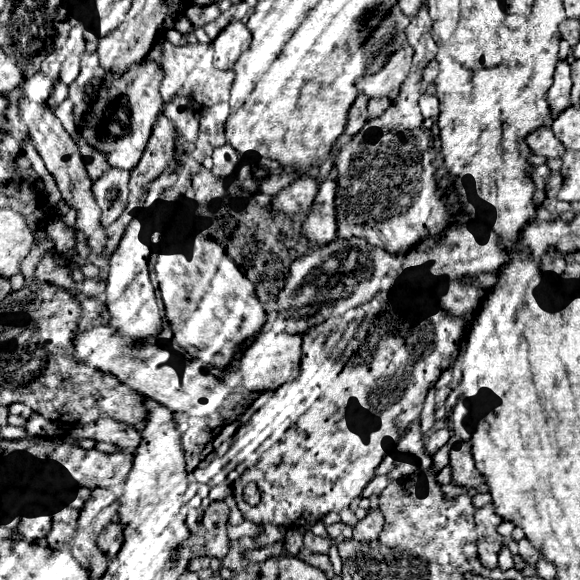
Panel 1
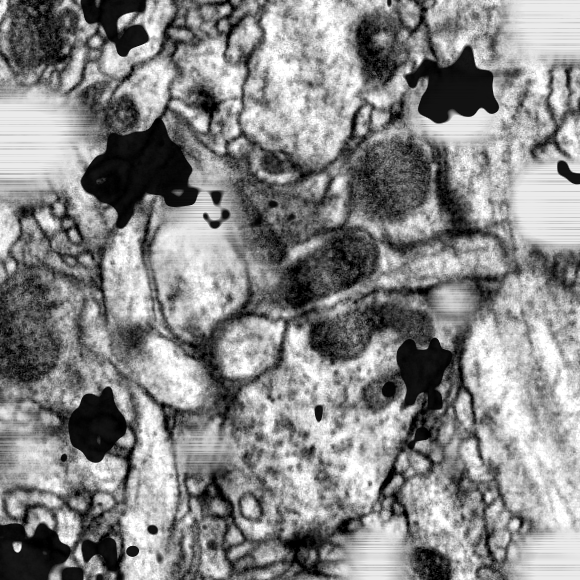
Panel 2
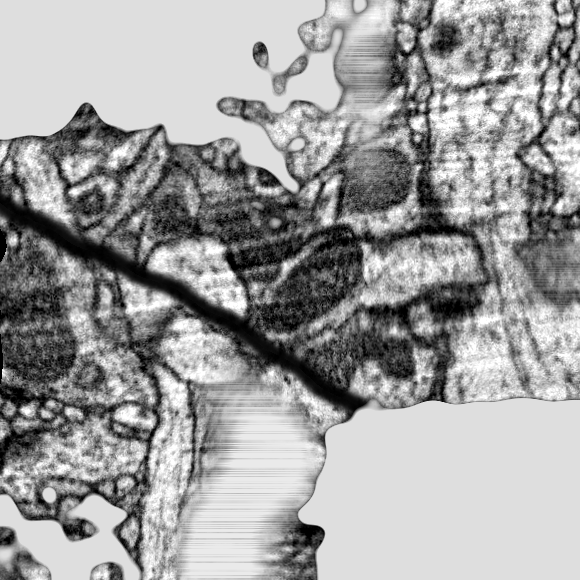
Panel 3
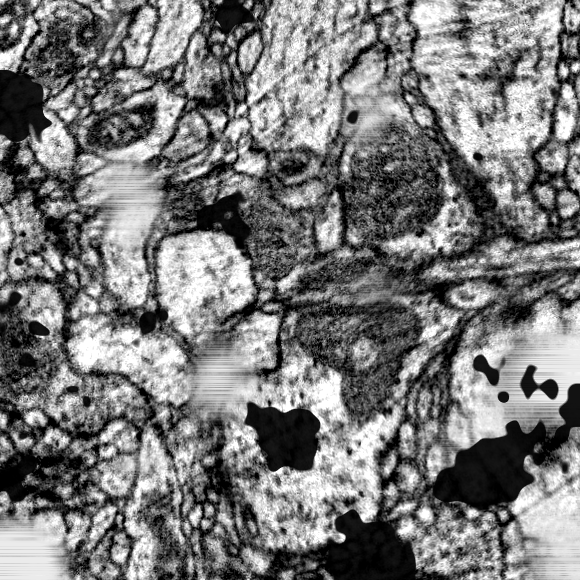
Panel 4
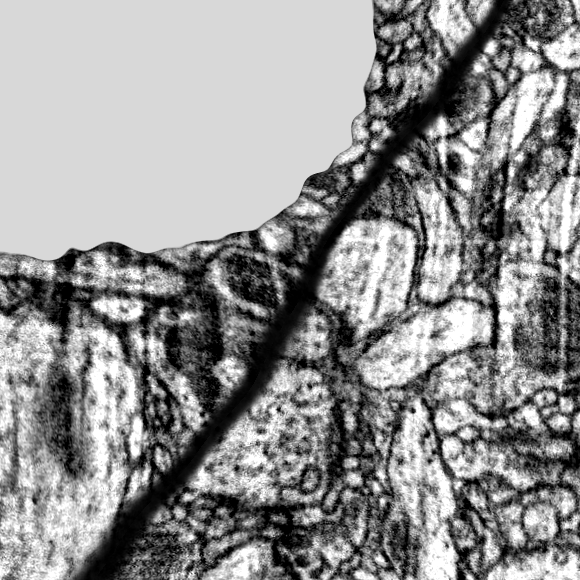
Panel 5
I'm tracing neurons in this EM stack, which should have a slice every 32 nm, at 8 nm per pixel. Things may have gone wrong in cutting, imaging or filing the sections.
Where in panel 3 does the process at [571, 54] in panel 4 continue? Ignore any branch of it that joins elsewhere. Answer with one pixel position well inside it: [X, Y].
[565, 37]

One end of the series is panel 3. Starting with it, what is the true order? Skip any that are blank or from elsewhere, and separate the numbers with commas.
3, 2, 1, 5, 4

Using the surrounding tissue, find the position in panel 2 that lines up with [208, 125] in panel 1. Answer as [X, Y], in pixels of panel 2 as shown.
[221, 117]

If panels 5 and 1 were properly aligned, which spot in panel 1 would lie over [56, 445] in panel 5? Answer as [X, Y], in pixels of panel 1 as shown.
[542, 426]

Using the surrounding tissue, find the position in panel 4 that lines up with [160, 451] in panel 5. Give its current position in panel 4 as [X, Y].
[437, 445]

